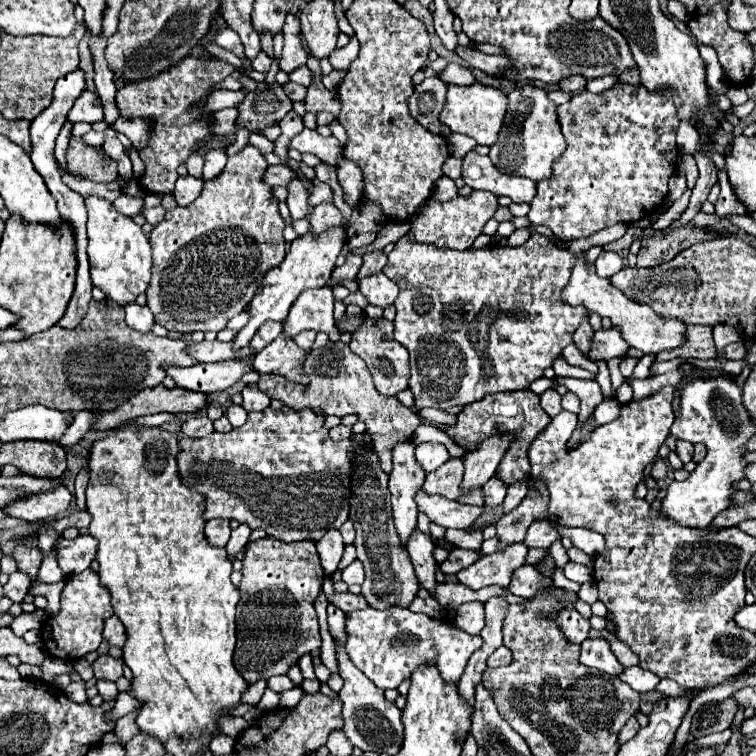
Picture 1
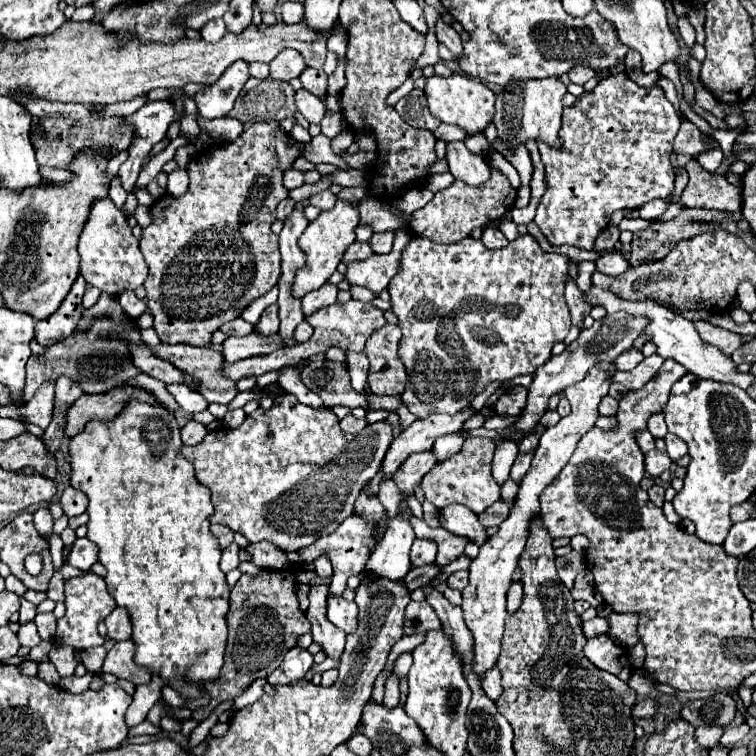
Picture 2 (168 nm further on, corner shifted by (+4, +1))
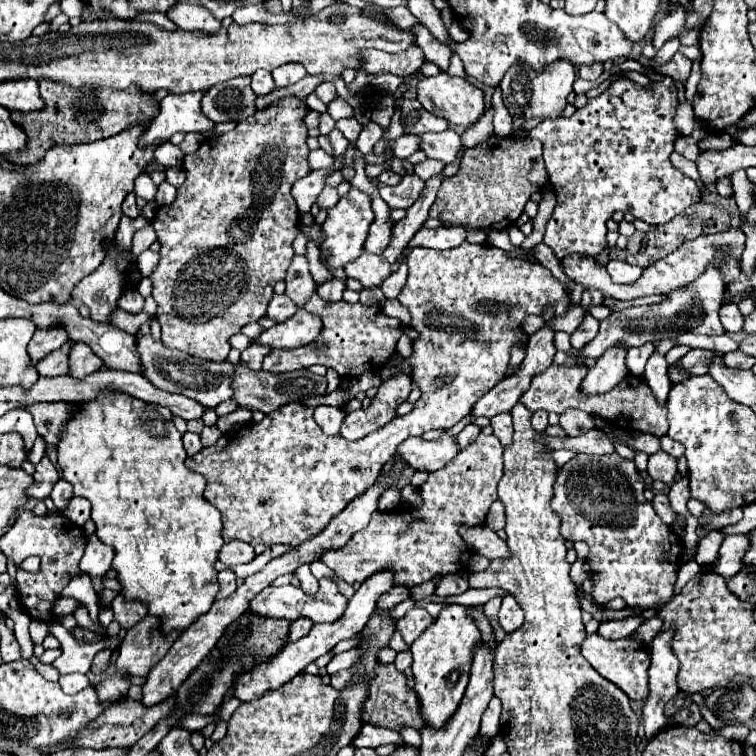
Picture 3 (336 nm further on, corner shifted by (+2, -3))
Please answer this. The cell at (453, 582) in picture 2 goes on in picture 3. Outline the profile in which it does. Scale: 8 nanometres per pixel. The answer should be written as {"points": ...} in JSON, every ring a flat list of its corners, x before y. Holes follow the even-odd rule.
{"points":[[466,573,462,575,444,575,438,583,436,583,436,589,434,589,434,595,438,597,448,597,448,595,460,595,468,589,468,583,466,583]]}

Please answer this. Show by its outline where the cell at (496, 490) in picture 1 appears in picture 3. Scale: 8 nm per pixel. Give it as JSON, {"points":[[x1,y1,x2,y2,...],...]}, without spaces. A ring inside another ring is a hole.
{"points":[[498,413,490,419,490,425,494,429,494,435,500,439,500,443,504,447,510,445,510,439,512,439,512,419,510,419,510,413]]}

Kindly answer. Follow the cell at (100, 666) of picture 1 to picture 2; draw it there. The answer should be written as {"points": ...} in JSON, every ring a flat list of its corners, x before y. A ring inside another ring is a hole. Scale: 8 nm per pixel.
{"points":[[132,641,114,643,114,647,108,651,102,671,112,673,120,679,128,679,134,685,146,685,152,679,152,671,144,671,144,667,136,667,132,663]]}

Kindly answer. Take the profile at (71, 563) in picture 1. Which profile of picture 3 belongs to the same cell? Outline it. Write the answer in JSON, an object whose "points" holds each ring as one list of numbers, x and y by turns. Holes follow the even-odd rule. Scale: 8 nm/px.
{"points":[[90,535,84,557,80,561,80,569,90,577,104,577,112,569,112,559,114,549,104,545,96,535]]}

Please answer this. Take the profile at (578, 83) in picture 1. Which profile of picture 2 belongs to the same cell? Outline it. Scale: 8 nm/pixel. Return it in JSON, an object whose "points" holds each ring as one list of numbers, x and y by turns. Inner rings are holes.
{"points":[[574,67,570,73,568,73,568,79,570,83,576,83,576,85,586,85,586,81,590,81,596,73,594,71,588,71,588,67]]}

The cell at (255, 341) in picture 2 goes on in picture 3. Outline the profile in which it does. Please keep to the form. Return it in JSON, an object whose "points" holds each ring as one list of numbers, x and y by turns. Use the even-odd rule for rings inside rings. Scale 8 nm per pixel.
{"points":[[298,309,290,319,284,323,266,329,254,343,266,345,270,349,296,349,302,345,312,343,322,331,322,319,306,309]]}

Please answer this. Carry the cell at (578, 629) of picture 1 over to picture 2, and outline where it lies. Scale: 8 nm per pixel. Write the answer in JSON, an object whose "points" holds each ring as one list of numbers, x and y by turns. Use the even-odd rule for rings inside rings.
{"points":[[594,617,592,621,582,621,580,627,582,627,584,637,594,637,608,631,608,621,604,617]]}

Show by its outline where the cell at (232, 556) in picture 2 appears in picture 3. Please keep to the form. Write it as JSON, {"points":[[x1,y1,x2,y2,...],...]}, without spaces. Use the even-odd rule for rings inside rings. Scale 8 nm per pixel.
{"points":[[220,571,218,573,218,583,220,583,220,591,216,595,216,601,226,599,228,595,232,595,236,591,236,575,232,571]]}

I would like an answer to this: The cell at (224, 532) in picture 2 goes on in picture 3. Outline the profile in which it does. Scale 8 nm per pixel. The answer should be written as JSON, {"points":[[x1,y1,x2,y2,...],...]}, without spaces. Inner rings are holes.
{"points":[[232,541,232,543,226,543,218,555,218,559,232,567,232,565,242,565,242,563,250,563,252,559,256,557,254,553,254,547,250,547,248,543,242,543,242,541]]}

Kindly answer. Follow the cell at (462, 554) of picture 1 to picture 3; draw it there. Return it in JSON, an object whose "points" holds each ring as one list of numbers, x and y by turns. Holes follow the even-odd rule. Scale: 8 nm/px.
{"points":[[392,587,390,591,386,591,384,595,378,597,376,601,376,609,378,611,388,611,392,607,396,607,398,603,406,601,408,599,408,589,406,587]]}

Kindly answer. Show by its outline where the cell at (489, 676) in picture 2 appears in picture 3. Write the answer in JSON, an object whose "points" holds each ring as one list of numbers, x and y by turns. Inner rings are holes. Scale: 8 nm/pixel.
{"points":[[492,697,486,713,482,715,482,725,478,731,478,737,482,737,486,743,490,743,490,739,494,739,500,733,500,703,496,697]]}

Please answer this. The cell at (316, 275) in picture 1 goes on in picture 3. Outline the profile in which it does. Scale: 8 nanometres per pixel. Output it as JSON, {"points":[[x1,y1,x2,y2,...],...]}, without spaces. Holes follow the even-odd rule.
{"points":[[352,187,344,197,340,197,340,201,332,209,328,209,328,219,322,225,326,233,326,241,320,245,322,259,328,259,332,267,344,267,348,261,358,259,362,255,362,247,372,223,374,223,374,211,370,195]]}

